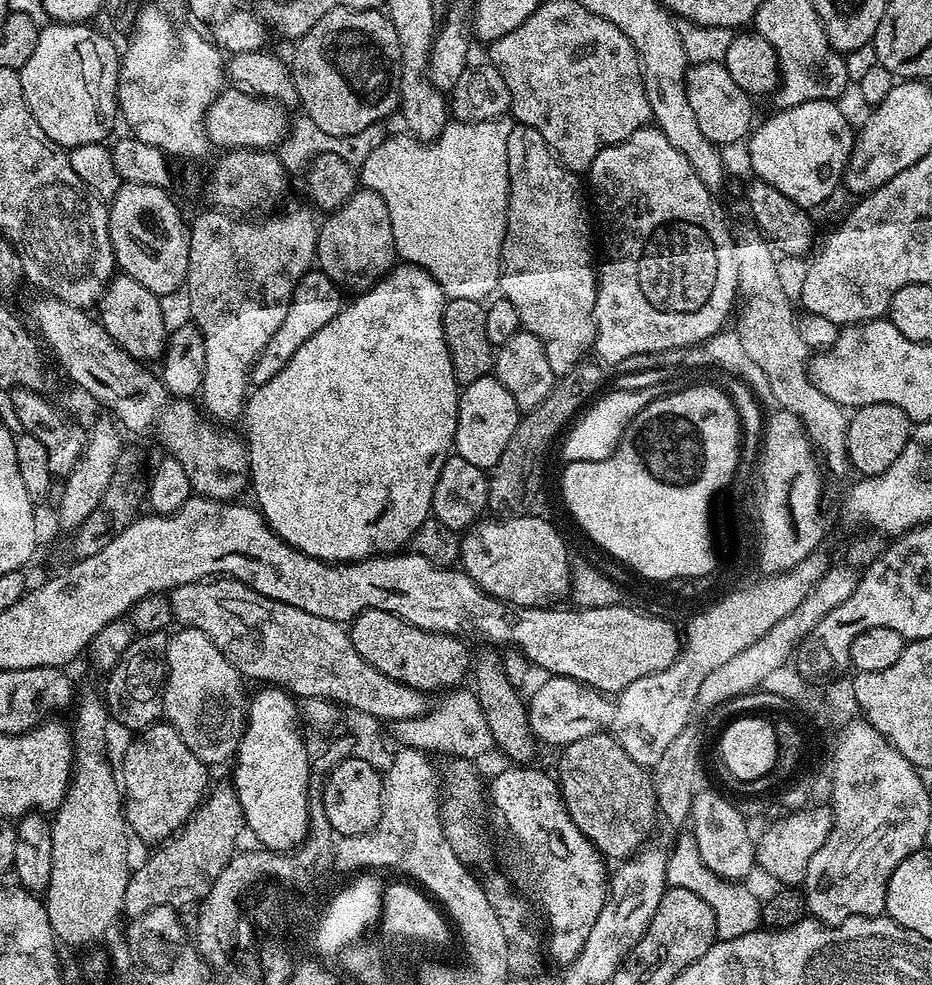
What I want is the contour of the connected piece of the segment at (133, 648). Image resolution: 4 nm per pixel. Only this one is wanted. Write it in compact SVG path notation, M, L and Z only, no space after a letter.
M167 631L145 632L137 635L126 646L126 654L118 658L118 662L107 673L105 684L102 684L102 695L104 703L108 706L108 715L113 721L116 720L124 728L136 728L132 730L143 730L157 723L164 716L164 682L168 675L168 637Z

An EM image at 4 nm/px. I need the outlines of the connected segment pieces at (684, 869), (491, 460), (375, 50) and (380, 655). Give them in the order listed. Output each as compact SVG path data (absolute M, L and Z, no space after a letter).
M684 830L679 833L671 845L667 864L667 883L674 888L694 890L694 894L701 896L712 907L716 915L716 935L721 940L742 938L742 934L750 934L761 927L760 906L761 897L756 897L745 885L740 882L729 882L707 871L701 860L696 845L696 837L691 831Z
M489 374L463 385L456 423L455 455L466 458L466 462L474 466L490 470L498 462L498 458L502 458L506 442L514 438L514 430L521 415L520 407L514 402L510 390L506 390L506 386L502 386L495 375Z
M335 8L330 10L322 18L318 18L318 22L314 22L314 26L305 36L295 41L294 48L296 53L290 59L290 67L292 77L294 78L294 86L296 87L296 98L299 107L304 107L303 115L314 120L319 130L326 135L350 135L357 134L358 130L363 130L371 123L385 121L389 115L397 111L400 106L400 47L398 46L398 34L394 30L392 21L388 19L383 11L374 8Z
M367 608L351 621L350 635L354 650L358 650L367 664L425 694L432 694L435 688L455 689L459 680L470 672L468 648L461 637L449 636L447 632L427 632L389 612Z

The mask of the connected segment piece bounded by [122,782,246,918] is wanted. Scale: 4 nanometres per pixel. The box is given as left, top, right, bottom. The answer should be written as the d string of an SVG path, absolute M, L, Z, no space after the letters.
M225 782L211 789L200 801L200 807L193 812L188 823L175 833L145 864L131 869L124 895L123 915L135 918L146 914L154 906L170 906L177 910L183 904L195 905L214 885L218 874L230 862L236 848L241 843L240 835L245 835L244 811L236 797L235 787Z

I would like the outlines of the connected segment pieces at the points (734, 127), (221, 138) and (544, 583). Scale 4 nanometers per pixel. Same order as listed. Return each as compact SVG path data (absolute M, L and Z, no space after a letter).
M702 62L691 65L686 78L686 98L690 102L691 108L694 109L694 118L698 118L698 130L702 130L702 134L706 134L706 138L712 144L725 146L724 144L736 144L740 139L741 143L753 131L753 97L749 96L746 90L742 90L742 86L738 86L738 82L734 82L734 78L730 78L730 70L726 70L723 63Z
M231 86L225 87L217 96L204 119L206 134L209 145L220 147L220 150L231 150L234 148L263 148L272 150L280 144L289 134L290 120L284 117L285 105L277 104L274 100L268 100L265 96L253 96L250 92L244 92L241 88Z
M508 514L503 518L492 518L496 520L488 520L489 518L481 519L479 522L472 525L460 536L460 556L459 563L462 565L462 570L470 577L473 582L480 587L481 590L487 592L495 600L503 600L509 606L517 608L546 608L549 607L550 600L547 600L548 587L559 585L560 579L565 574L564 572L564 542L563 535L557 530L554 525L548 520L543 520L540 516L528 516L529 514Z

